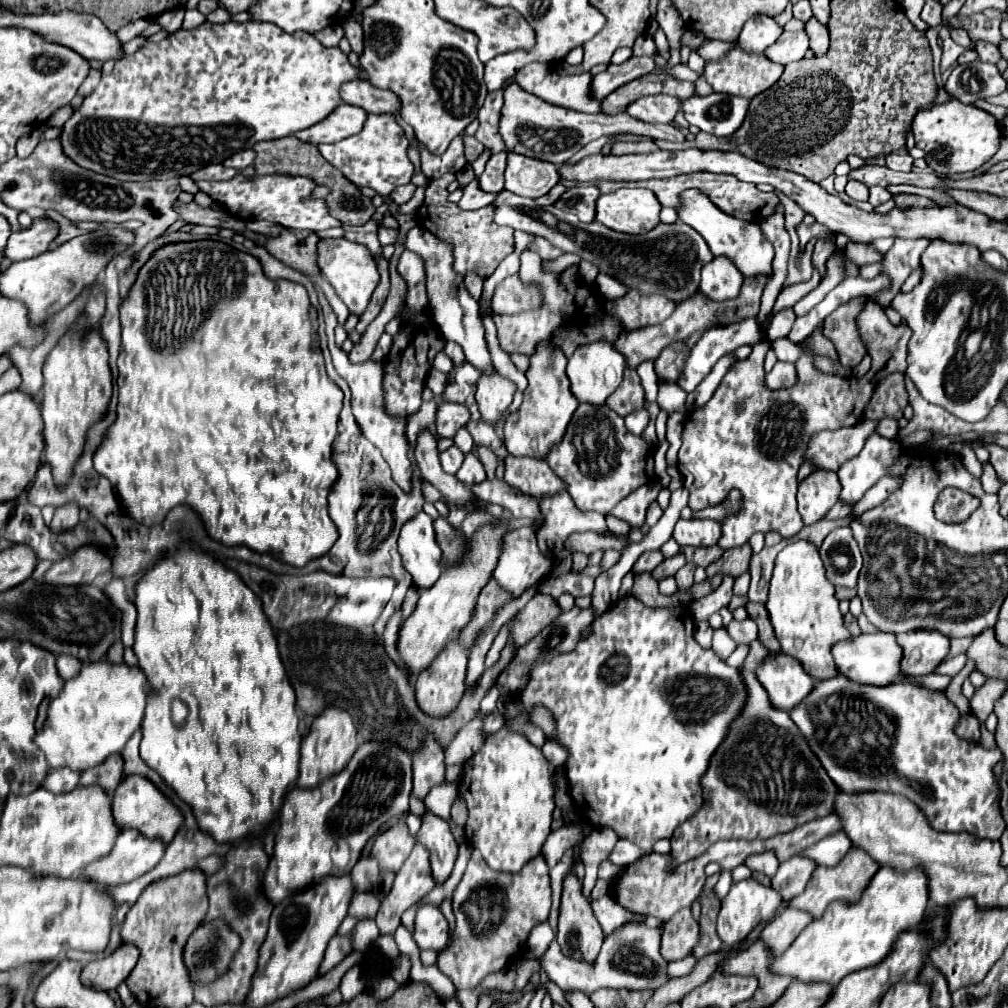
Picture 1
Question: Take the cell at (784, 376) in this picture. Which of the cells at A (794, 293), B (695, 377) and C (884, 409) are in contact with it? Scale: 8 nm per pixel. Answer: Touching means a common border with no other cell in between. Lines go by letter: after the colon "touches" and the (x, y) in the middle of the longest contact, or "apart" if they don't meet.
A: apart
B: apart
C: apart

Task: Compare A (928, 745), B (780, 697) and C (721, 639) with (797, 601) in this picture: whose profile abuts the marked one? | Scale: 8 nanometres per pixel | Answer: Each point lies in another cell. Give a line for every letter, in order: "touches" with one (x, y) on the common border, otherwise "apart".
A: touches (826, 678)
B: touches (800, 663)
C: apart

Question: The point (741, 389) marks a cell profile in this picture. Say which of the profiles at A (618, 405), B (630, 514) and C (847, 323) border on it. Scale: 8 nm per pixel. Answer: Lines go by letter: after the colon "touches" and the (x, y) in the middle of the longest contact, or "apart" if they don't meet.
A: apart
B: apart
C: touches (857, 327)

